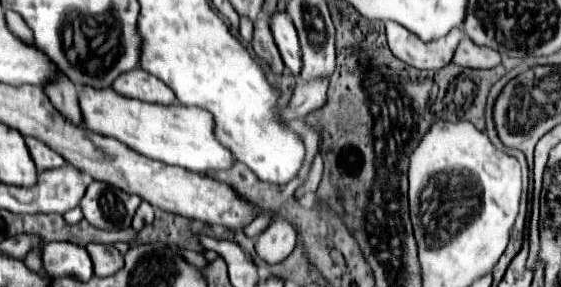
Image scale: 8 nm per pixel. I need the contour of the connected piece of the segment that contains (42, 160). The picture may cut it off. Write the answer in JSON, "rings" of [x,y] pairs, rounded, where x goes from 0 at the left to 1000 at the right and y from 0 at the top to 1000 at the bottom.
{"rings":[[[45,474],[45,502],[48,502],[48,516],[55,530],[55,551],[59,551],[70,599],[105,585],[105,578],[116,571],[116,551],[109,537],[102,537],[98,523],[91,523],[80,495],[73,495],[59,474]]]}

